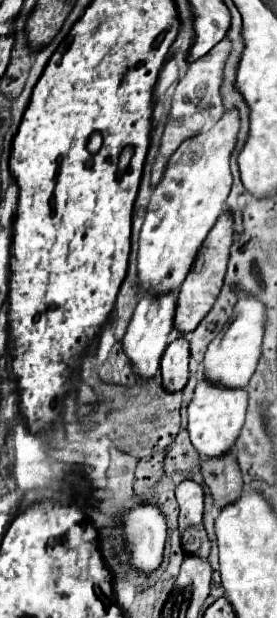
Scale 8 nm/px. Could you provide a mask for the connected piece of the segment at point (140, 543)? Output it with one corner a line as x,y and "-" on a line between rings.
136,505
124,521
124,531
128,551
132,553
132,565
148,575
162,561
166,539
164,517
152,505

